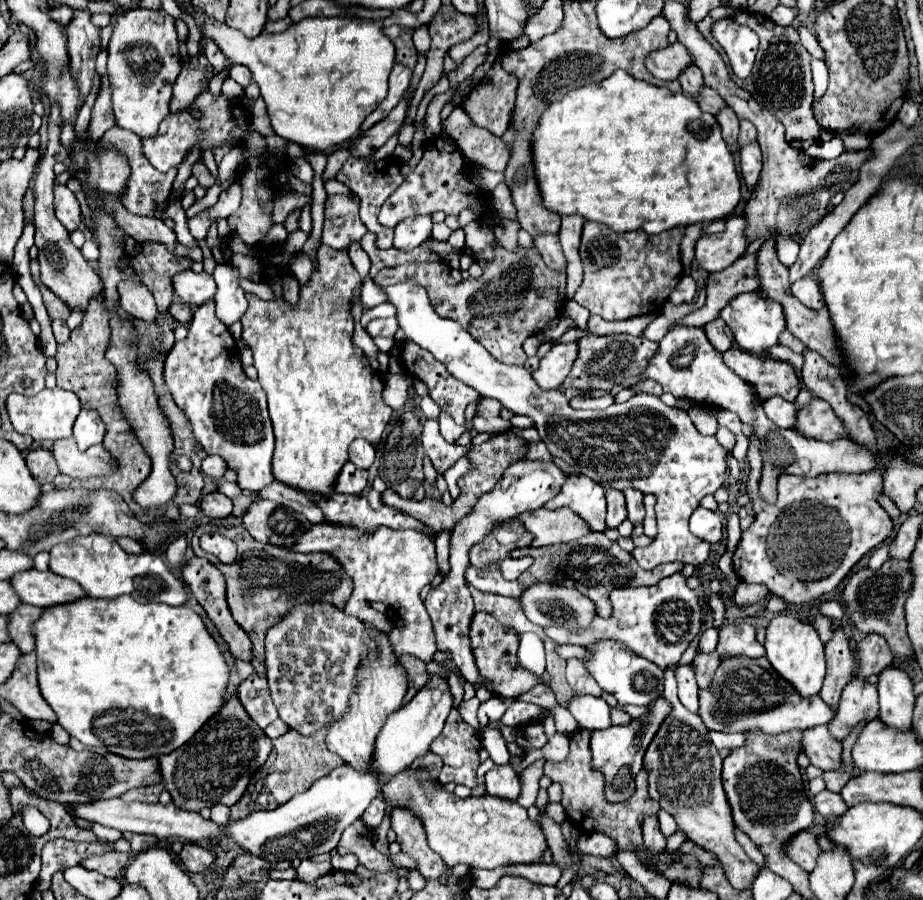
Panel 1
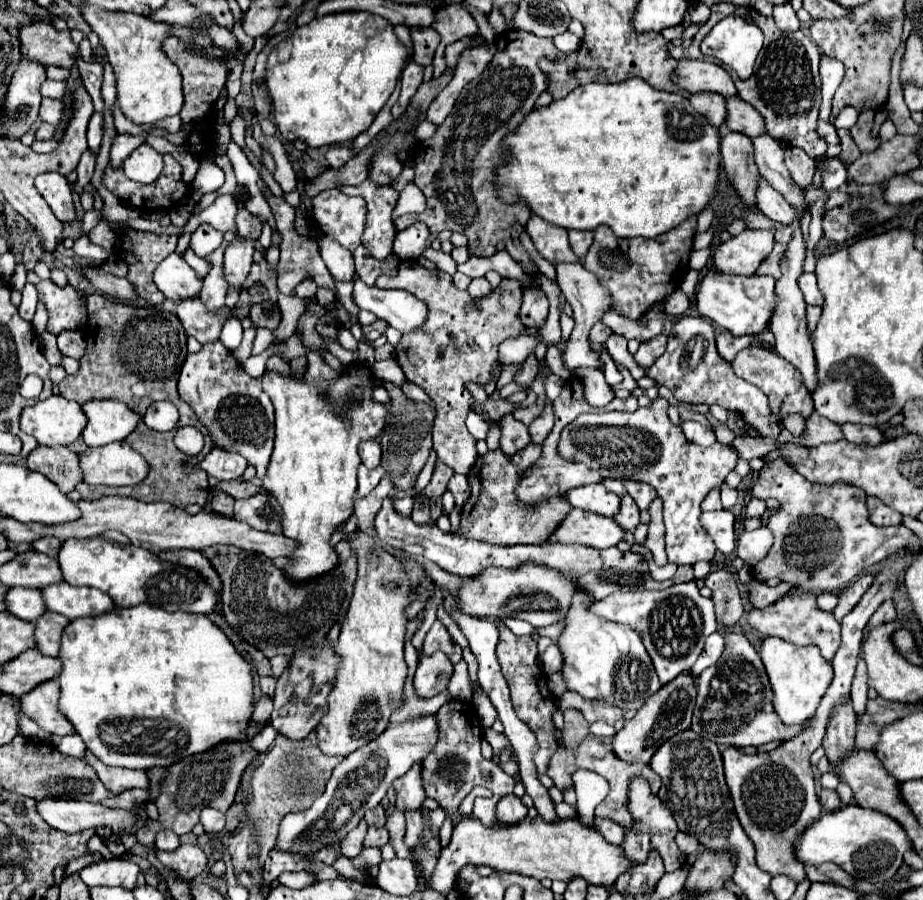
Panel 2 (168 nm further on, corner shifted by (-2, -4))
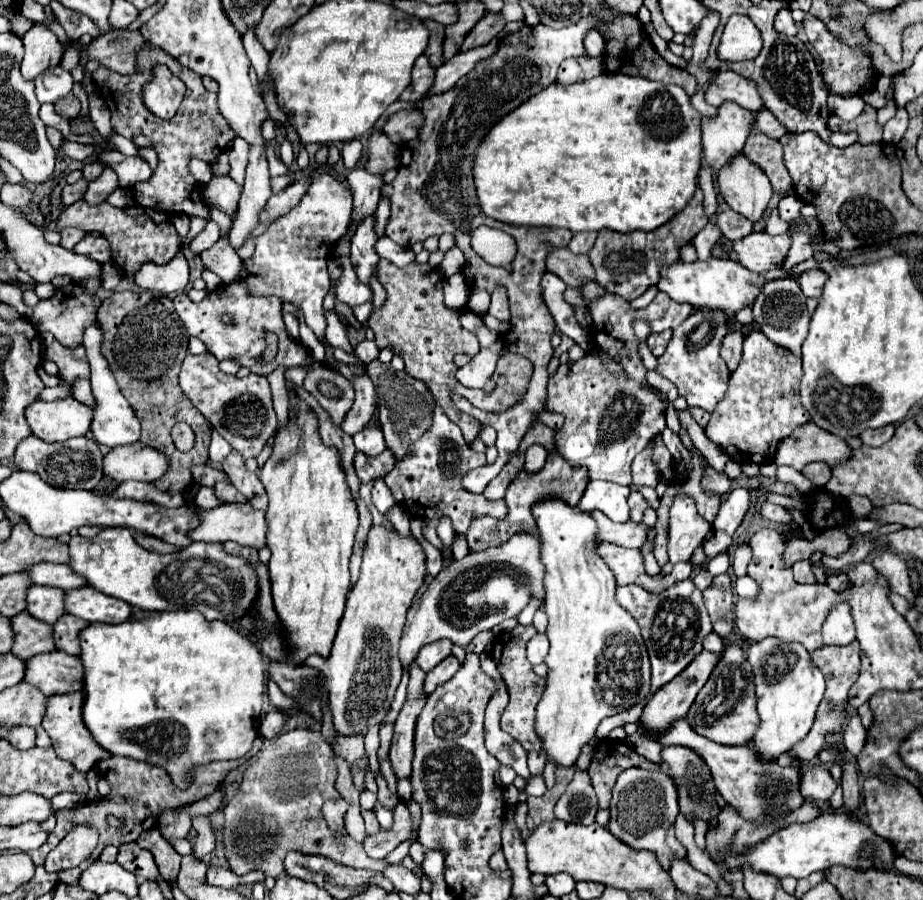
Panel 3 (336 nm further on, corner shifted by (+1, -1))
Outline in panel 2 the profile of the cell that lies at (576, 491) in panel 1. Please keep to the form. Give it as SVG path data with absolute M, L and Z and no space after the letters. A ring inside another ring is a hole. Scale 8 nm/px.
M586 484L576 490L568 490L564 494L564 498L574 508L590 510L590 512L596 512L596 514L608 516L608 518L614 516L620 508L620 496L606 490L602 484Z

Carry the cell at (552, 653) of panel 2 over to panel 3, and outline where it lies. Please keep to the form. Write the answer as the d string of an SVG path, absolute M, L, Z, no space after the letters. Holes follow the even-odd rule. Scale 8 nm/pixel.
M535 635L529 643L527 643L527 659L531 665L539 665L543 663L543 659L547 657L547 651L549 651L549 641L547 641L547 635Z

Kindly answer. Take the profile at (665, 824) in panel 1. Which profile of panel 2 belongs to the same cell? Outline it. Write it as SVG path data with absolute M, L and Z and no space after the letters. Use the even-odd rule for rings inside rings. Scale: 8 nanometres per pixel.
M634 778L632 780L630 794L628 794L628 808L630 808L632 818L634 818L636 824L634 824L632 830L626 832L626 840L622 842L624 856L628 856L628 860L632 860L632 862L644 862L646 856L648 856L648 850L656 848L656 850L660 850L660 854L664 858L666 872L674 872L676 868L680 868L682 852L678 850L678 846L674 842L674 836L678 832L676 822L674 822L672 814L668 812L668 808L658 800L658 796L654 796L650 792L646 780L642 780L642 778Z

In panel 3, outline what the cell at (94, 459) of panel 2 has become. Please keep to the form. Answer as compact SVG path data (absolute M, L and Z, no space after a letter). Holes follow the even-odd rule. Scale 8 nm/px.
M143 443L115 447L109 455L105 455L103 471L111 479L123 483L129 479L135 481L157 481L169 469L169 459Z

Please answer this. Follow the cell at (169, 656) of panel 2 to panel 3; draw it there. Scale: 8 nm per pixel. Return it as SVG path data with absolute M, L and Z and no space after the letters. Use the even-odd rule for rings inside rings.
M161 611L161 613L133 613L131 619L119 625L109 623L91 623L87 629L81 631L81 661L85 667L85 705L83 705L83 721L87 729L93 733L95 741L103 745L113 755L125 755L141 761L149 761L151 765L157 765L165 769L179 789L185 789L193 781L193 769L199 765L207 765L213 761L229 761L243 757L249 749L253 739L257 737L255 721L261 715L263 697L265 697L265 667L263 667L263 653L237 629L223 621L205 621L205 617L199 611ZM215 733L215 741L207 741L205 735Z

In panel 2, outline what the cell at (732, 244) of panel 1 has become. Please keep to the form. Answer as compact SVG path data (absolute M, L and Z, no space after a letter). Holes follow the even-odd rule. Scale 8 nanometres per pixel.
M744 230L718 246L712 246L712 266L716 272L752 276L774 246L770 230Z

